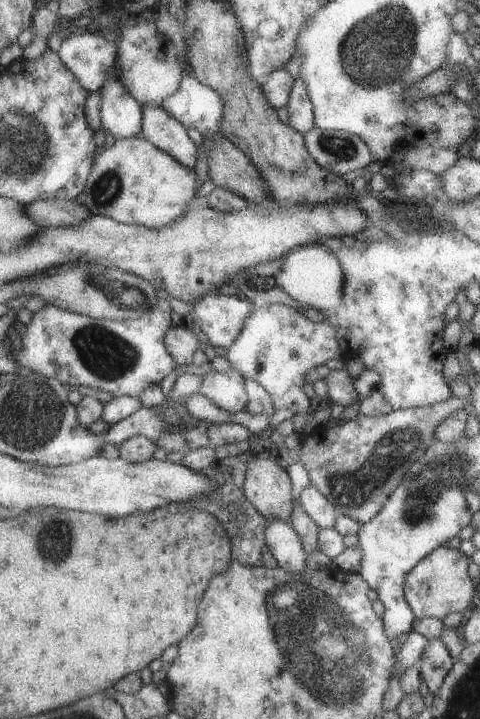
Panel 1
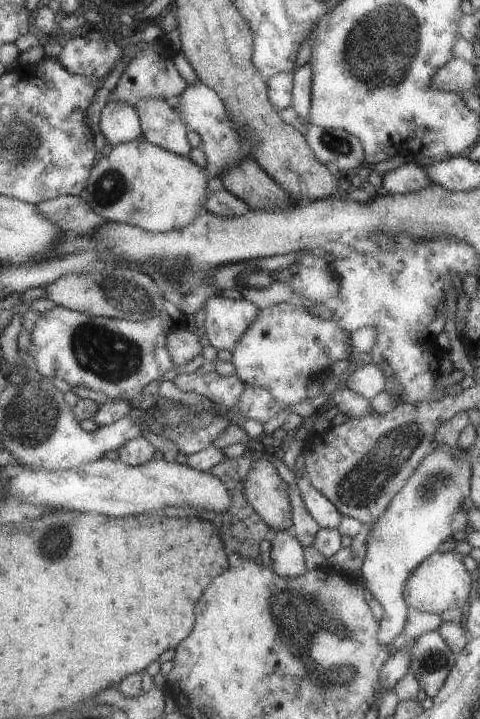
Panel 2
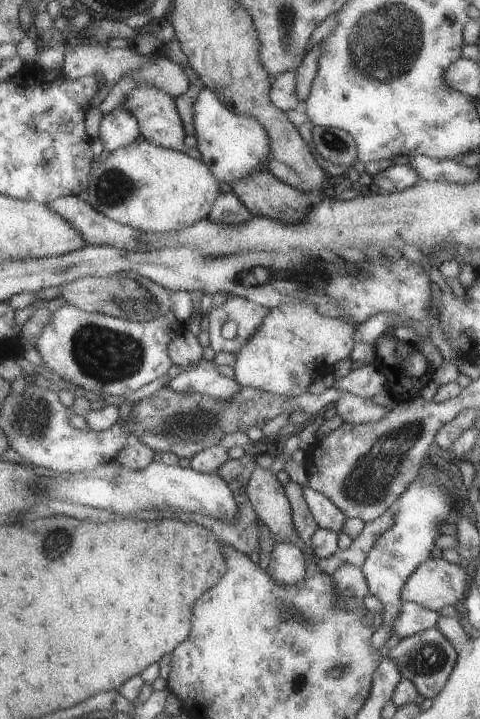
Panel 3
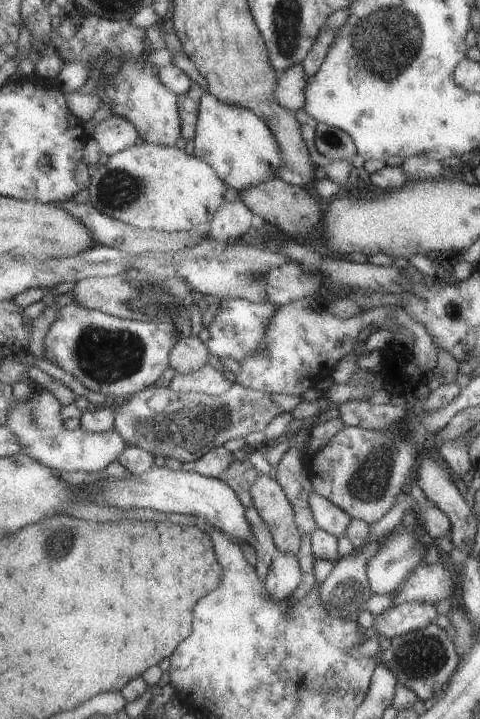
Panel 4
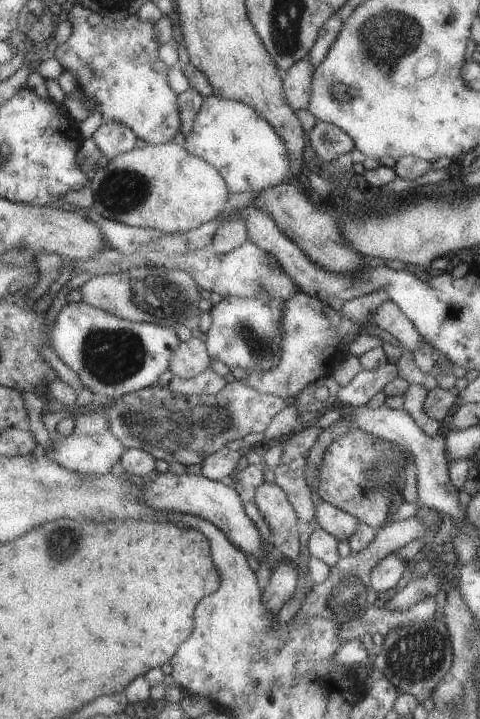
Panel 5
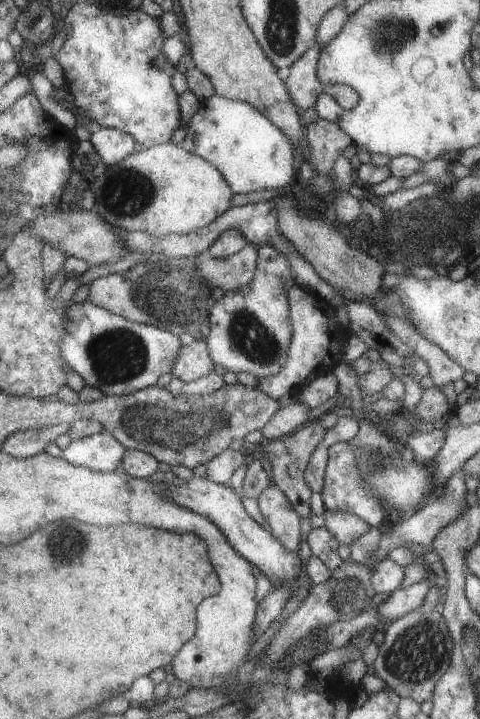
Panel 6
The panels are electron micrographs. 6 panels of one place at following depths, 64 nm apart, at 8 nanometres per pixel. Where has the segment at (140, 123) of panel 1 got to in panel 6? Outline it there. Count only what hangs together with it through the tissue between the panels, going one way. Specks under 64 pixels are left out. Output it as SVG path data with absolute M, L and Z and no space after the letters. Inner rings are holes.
M99 126L99 130L91 136L91 142L107 166L117 166L117 162L129 158L129 154L137 148L137 138L119 126Z

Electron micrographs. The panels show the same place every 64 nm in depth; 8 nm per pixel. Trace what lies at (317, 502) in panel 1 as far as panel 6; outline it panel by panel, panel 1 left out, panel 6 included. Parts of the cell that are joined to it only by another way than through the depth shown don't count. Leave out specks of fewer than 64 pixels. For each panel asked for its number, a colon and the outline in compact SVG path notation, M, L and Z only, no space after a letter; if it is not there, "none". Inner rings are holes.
2: M305 476L301 482L297 482L303 502L309 510L309 514L315 518L315 522L323 528L323 530L337 530L337 526L341 524L341 514L335 508L335 504L331 500L327 500L315 486L311 486L309 478Z
3: M303 486L303 494L305 494L305 502L307 502L315 522L319 524L319 528L343 532L347 516L327 496L313 490L311 486Z
4: M307 492L309 496L309 506L313 510L313 516L315 516L315 522L321 530L327 530L331 534L337 534L337 538L341 534L347 536L347 528L351 526L351 516L347 512L343 512L339 506L335 506L329 498L317 494L317 492Z
5: M319 500L319 504L315 504L317 510L317 524L319 528L327 530L329 534L337 536L339 540L349 540L349 536L355 532L359 520L351 514L347 514L345 510Z
6: M327 506L323 508L321 516L323 516L323 522L325 522L325 528L333 536L337 536L337 540L341 544L347 544L347 546L351 546L353 540L357 540L363 532L367 532L371 528L365 520L361 520L353 514L347 514L347 512L327 508Z

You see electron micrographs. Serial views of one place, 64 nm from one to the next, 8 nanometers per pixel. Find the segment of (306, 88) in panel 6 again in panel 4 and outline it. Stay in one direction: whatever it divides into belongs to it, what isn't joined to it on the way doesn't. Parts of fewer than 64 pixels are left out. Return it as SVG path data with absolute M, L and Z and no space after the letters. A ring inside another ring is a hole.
M293 66L293 70L287 70L281 80L277 82L277 90L273 90L273 98L277 100L279 106L287 108L289 112L305 110L307 102L307 80L303 78L305 72L301 66Z

